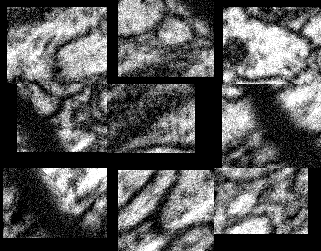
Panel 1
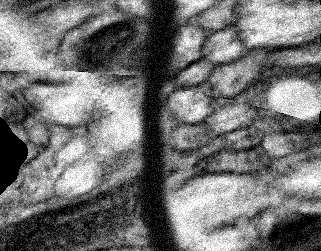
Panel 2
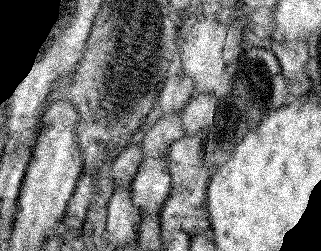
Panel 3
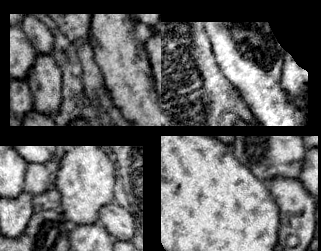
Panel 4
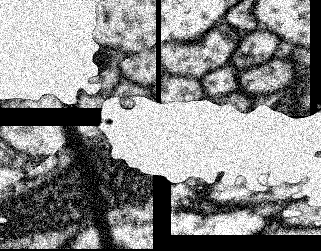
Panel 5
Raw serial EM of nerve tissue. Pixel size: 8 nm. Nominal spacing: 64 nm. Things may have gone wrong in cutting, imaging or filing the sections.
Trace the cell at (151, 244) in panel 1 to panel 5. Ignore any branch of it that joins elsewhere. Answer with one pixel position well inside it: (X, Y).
(258, 46)

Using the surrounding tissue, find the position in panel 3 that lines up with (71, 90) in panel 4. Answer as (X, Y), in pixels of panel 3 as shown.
(97, 219)

